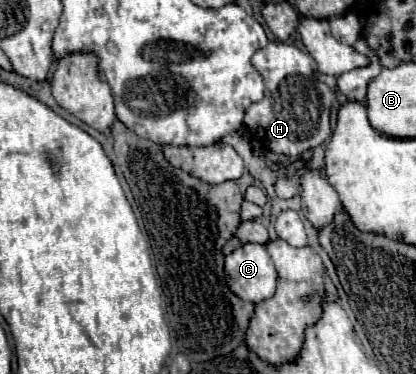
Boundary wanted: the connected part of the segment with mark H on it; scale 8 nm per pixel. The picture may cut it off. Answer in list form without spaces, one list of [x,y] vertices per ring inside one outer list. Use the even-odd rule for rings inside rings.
[[[270,41],[264,49],[254,53],[252,65],[266,83],[264,99],[254,103],[244,117],[244,125],[252,137],[260,141],[266,151],[286,157],[298,157],[308,149],[320,147],[332,135],[330,107],[334,105],[336,93],[316,79],[312,57],[296,45]]]

